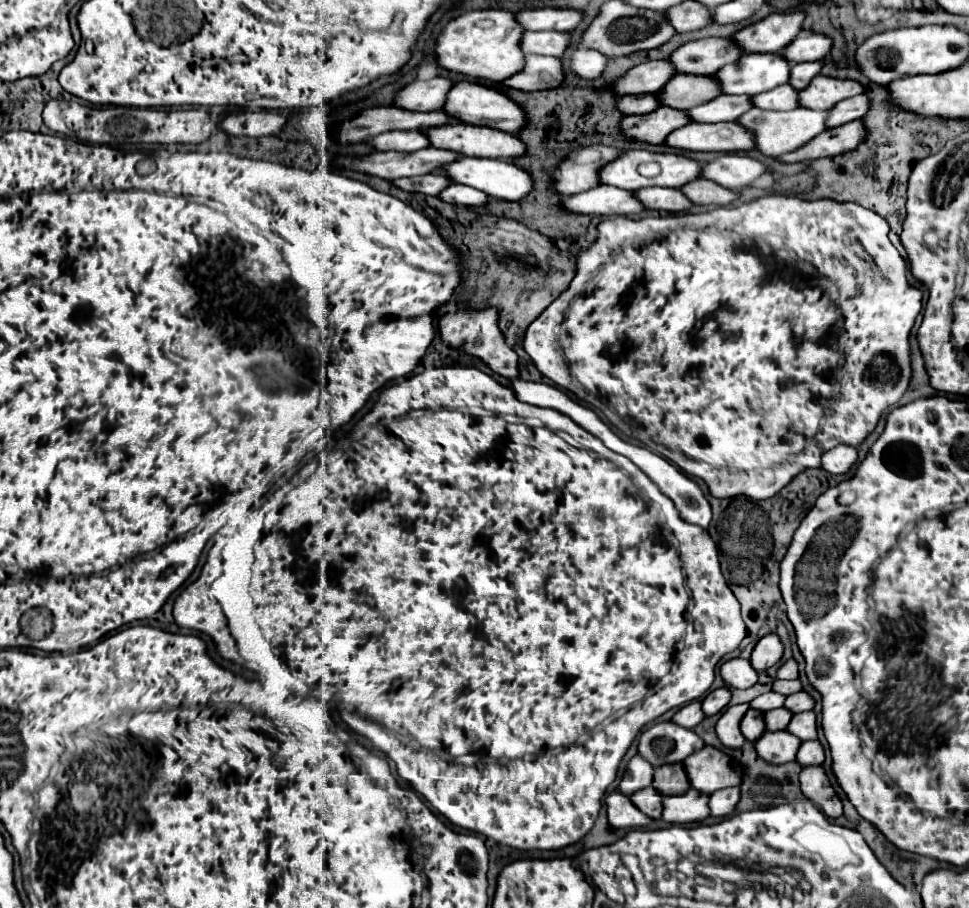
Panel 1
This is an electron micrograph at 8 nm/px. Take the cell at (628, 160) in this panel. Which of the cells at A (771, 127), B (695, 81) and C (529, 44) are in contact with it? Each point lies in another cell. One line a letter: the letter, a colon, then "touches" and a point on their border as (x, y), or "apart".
A: apart
B: apart
C: apart

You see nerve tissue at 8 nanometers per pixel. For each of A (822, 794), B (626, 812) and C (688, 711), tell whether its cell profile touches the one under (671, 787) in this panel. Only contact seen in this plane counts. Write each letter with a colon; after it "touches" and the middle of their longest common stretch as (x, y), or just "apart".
A: apart
B: apart
C: apart

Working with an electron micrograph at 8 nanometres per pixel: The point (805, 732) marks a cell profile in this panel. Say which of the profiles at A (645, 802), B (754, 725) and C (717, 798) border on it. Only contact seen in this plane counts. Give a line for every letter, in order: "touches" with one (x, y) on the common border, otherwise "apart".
A: apart
B: apart
C: apart

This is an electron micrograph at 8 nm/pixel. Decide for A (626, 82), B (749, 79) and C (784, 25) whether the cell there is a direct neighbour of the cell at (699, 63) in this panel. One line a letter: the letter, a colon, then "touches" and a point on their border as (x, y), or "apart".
A: touches (674, 63)
B: touches (729, 63)
C: touches (737, 44)

